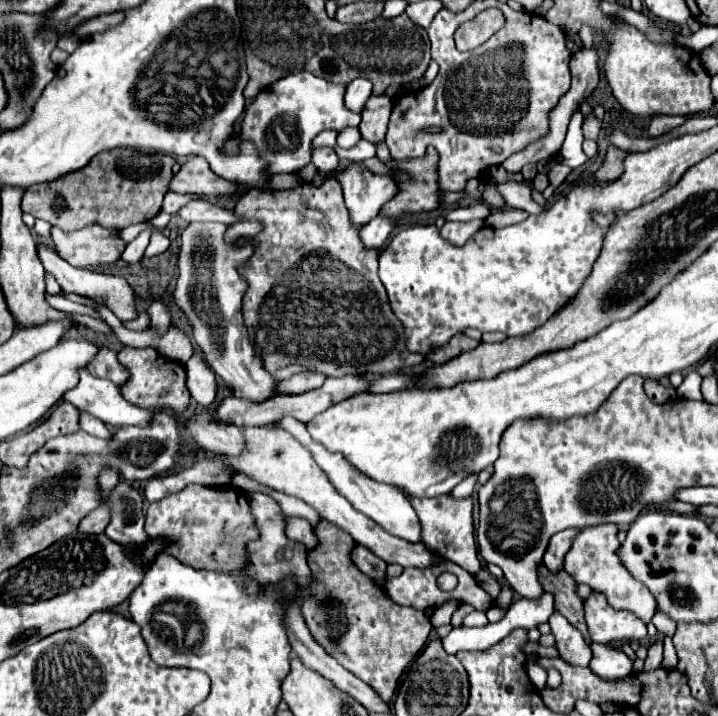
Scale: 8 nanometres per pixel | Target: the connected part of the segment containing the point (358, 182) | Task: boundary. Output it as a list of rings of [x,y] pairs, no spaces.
[[[349,163],[335,179],[343,189],[345,205],[357,227],[369,223],[399,193],[397,183],[389,175],[373,173],[363,163]]]

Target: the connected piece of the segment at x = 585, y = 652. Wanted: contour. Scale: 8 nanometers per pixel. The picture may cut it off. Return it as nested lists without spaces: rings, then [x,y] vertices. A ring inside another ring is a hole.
[[[557,611],[549,617],[549,625],[555,637],[555,647],[559,651],[559,657],[571,665],[587,667],[591,661],[591,649],[581,639],[579,631],[571,623],[567,623],[567,619]]]

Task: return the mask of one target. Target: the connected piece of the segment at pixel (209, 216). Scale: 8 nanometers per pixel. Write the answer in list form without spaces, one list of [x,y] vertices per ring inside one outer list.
[[[189,201],[185,207],[179,209],[179,217],[187,223],[193,223],[193,221],[219,221],[225,225],[237,223],[237,217],[233,215],[233,211],[213,207],[205,201]]]

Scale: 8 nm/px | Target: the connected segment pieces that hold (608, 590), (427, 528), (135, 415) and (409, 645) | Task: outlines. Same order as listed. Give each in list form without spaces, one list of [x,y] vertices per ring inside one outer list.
[[[605,523],[605,525],[595,525],[595,527],[585,527],[581,531],[581,535],[577,535],[571,551],[565,557],[565,571],[575,579],[575,583],[585,583],[589,585],[593,591],[599,591],[607,597],[607,603],[615,609],[625,609],[635,613],[643,623],[649,623],[651,617],[657,611],[657,603],[651,595],[651,591],[643,585],[637,583],[637,579],[633,579],[625,567],[621,567],[619,557],[615,555],[615,551],[619,549],[619,541],[617,541],[617,525],[613,523]]]
[[[451,495],[441,497],[423,497],[423,499],[409,499],[423,531],[423,543],[427,547],[437,547],[437,551],[445,551],[449,561],[461,565],[465,571],[475,575],[481,569],[477,549],[475,549],[475,533],[473,533],[473,501],[461,499],[455,501]]]
[[[89,371],[81,373],[77,387],[67,391],[63,399],[81,411],[89,411],[109,427],[149,427],[153,421],[153,413],[149,409],[129,403],[115,383],[93,377]]]
[[[321,521],[315,535],[319,537],[319,545],[309,551],[313,591],[305,595],[305,603],[301,605],[305,623],[317,643],[337,659],[337,663],[353,671],[353,675],[369,683],[375,691],[381,691],[385,699],[391,699],[399,677],[423,649],[433,625],[423,611],[397,605],[381,587],[357,571],[349,559],[355,541],[349,539],[345,531]]]

